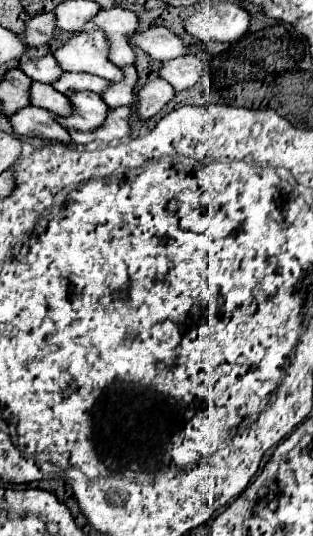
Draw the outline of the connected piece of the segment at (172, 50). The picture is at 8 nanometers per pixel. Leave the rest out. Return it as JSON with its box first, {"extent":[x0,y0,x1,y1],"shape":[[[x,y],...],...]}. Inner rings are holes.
{"extent":[132,27,190,61],"shape":[[[150,27],[148,31],[140,31],[132,37],[132,45],[144,49],[158,61],[170,61],[190,53],[190,47],[186,47],[184,41],[168,27]]]}

